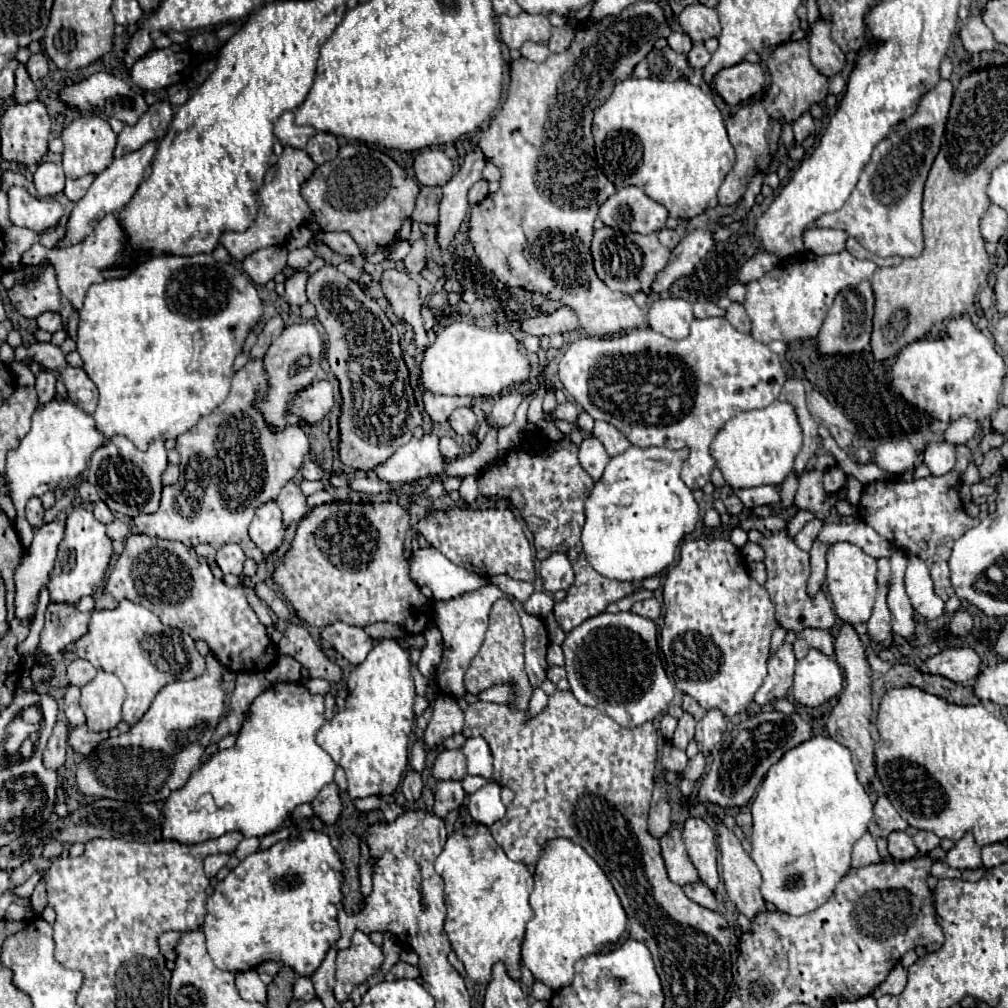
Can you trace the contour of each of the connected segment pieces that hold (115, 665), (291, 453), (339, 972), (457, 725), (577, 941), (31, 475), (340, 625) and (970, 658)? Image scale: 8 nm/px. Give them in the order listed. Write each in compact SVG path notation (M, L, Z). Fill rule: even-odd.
M122 600L114 610L94 610L88 634L74 642L74 654L88 660L94 668L112 672L122 680L126 688L122 718L130 726L146 714L154 696L166 684L194 680L206 670L204 658L198 654L188 634L164 626L156 614L130 600Z
M250 360L242 370L238 370L230 384L228 398L204 420L198 422L196 428L184 432L176 438L176 450L180 454L180 480L174 486L162 490L160 508L152 514L140 514L134 518L134 524L142 534L158 536L166 540L180 540L186 546L196 544L210 544L212 548L222 548L224 544L240 544L244 554L258 564L262 562L264 554L256 548L256 544L248 536L248 524L252 520L252 512L256 512L256 504L264 500L276 498L282 486L294 478L298 468L302 466L304 456L308 454L308 438L304 432L296 432L298 428L286 428L278 432L276 428L268 426L260 412L252 408L252 400L262 396L268 388L268 376L264 372L262 360Z
M356 930L352 936L352 946L338 950L336 958L336 986L334 996L338 1002L346 1002L354 988L374 976L384 962L380 946L372 944L370 938Z
M448 694L438 696L434 700L432 720L424 732L424 742L428 748L438 746L442 742L442 738L462 732L462 726L464 726L464 712L456 704L456 700Z
M568 838L548 842L536 864L530 906L534 918L526 926L522 960L534 980L544 982L552 990L572 984L574 962L588 954L596 954L604 944L616 944L628 924L620 898L604 870L584 848Z
M58 398L46 406L36 408L32 414L30 432L22 438L18 448L6 454L6 472L2 476L8 488L8 496L16 506L16 532L26 548L34 536L32 526L24 518L26 502L32 496L42 496L46 490L56 490L60 486L68 488L72 482L76 482L84 474L88 458L100 444L106 444L106 438L96 430L94 418L86 414L78 404Z
M334 622L322 628L321 637L334 644L334 648L352 664L360 664L372 650L372 638L356 626L346 622Z
M968 646L944 648L940 654L934 654L924 662L922 672L940 674L958 684L972 684L980 674L980 664L980 656Z

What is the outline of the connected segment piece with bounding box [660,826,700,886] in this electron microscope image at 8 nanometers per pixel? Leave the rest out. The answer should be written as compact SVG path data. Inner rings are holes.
M672 826L672 830L660 838L660 846L662 846L662 856L666 862L668 876L672 882L676 882L678 886L700 882L698 870L690 862L688 852L684 848L680 826Z

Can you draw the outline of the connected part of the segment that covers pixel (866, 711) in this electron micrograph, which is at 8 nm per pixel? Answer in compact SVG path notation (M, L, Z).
M842 624L838 634L834 636L834 660L844 670L846 686L844 686L840 698L838 698L838 704L832 708L832 712L828 716L826 730L834 740L840 740L840 744L850 748L858 780L862 782L864 788L868 788L872 784L872 778L876 776L876 770L874 770L874 740L872 740L872 734L870 734L870 726L872 726L872 722L870 722L870 716L872 716L872 706L870 706L872 704L872 688L870 688L872 670L870 670L868 660L866 660L866 646L858 638L852 624Z

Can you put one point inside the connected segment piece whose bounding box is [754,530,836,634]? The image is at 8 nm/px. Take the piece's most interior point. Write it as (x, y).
(788, 568)

